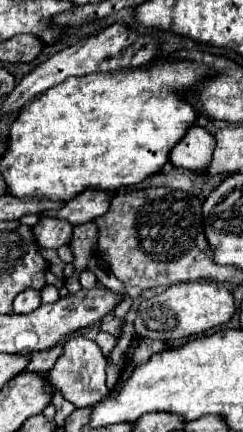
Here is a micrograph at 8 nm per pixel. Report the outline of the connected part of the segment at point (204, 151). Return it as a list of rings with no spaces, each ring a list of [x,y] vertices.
[[[192,126],[186,132],[186,136],[174,146],[170,154],[170,162],[186,170],[204,170],[212,160],[214,146],[216,146],[214,136],[208,130],[200,126]]]

